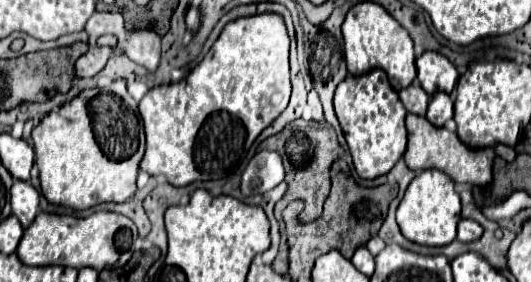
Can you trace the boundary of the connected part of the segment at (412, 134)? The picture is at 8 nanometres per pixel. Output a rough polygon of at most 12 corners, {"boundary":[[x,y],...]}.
{"boundary":[[406,115],[412,171],[458,183],[492,181],[494,149],[470,149],[454,131]]}

